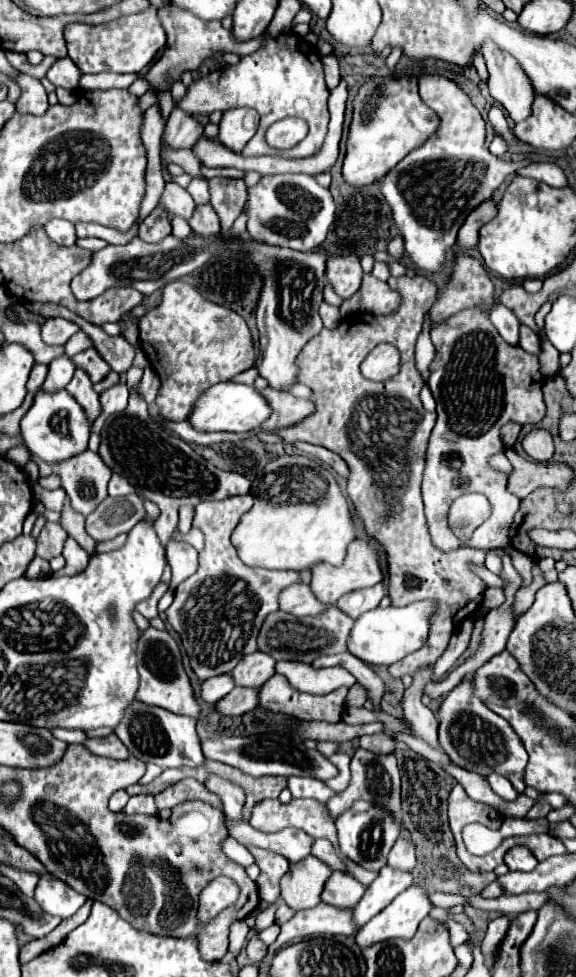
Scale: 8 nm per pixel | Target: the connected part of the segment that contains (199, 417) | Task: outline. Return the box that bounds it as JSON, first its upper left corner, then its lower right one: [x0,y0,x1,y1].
[190,383,272,433]

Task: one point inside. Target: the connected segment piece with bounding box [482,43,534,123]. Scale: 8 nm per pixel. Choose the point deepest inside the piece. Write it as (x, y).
(508, 85)

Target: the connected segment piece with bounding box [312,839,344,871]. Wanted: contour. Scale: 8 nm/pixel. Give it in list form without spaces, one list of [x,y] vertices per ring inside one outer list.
[[[316,839],[314,845],[312,845],[312,855],[316,855],[322,861],[326,861],[326,865],[330,865],[334,871],[336,869],[344,871],[344,865],[342,865],[340,857],[336,855],[336,851],[332,849],[332,843],[328,839]]]

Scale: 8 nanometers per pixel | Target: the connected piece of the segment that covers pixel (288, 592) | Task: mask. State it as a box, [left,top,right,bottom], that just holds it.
[280,583,330,617]

